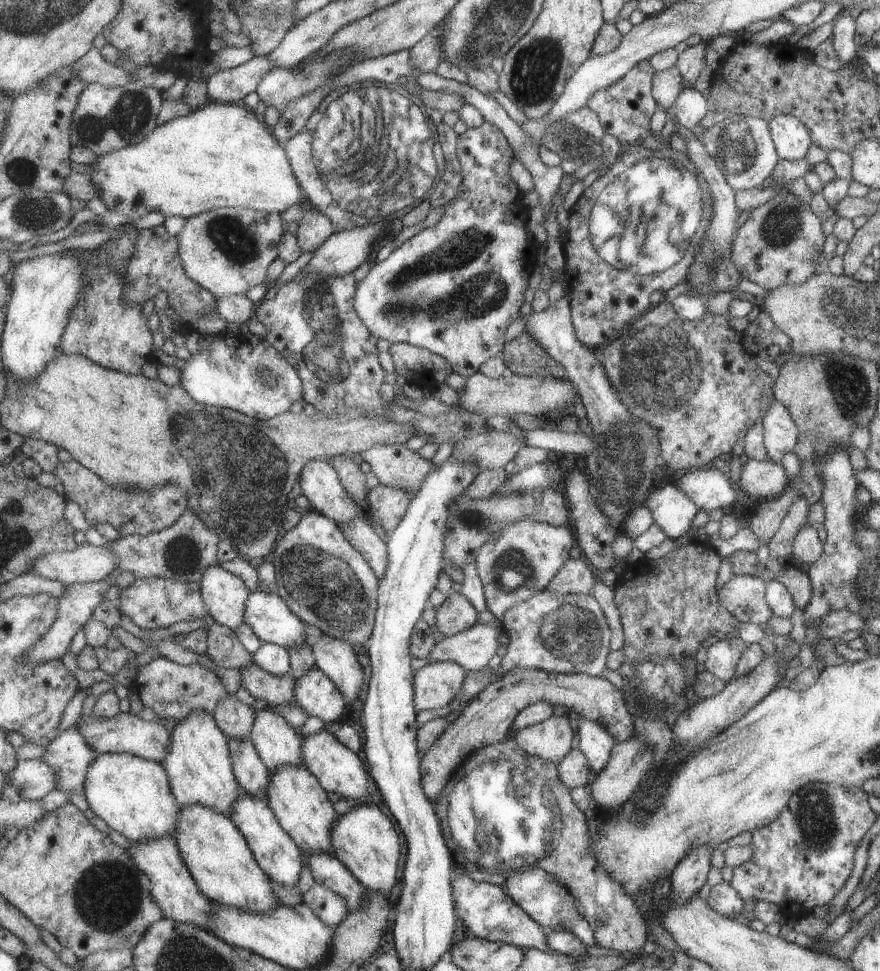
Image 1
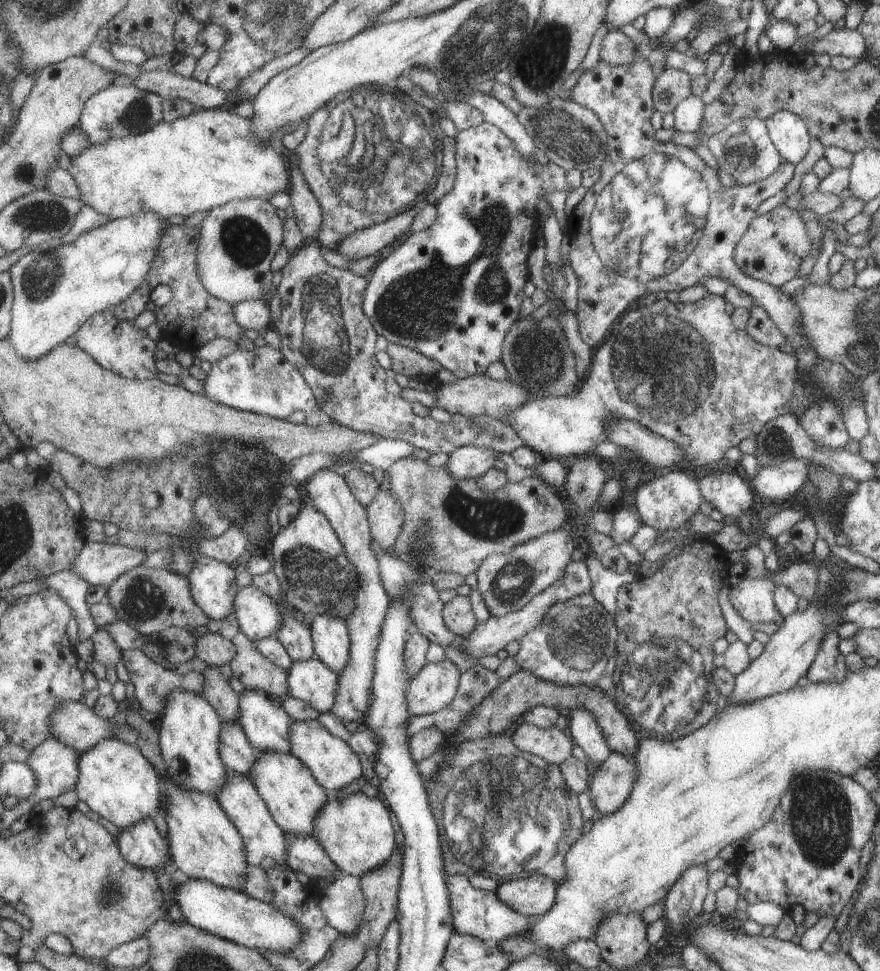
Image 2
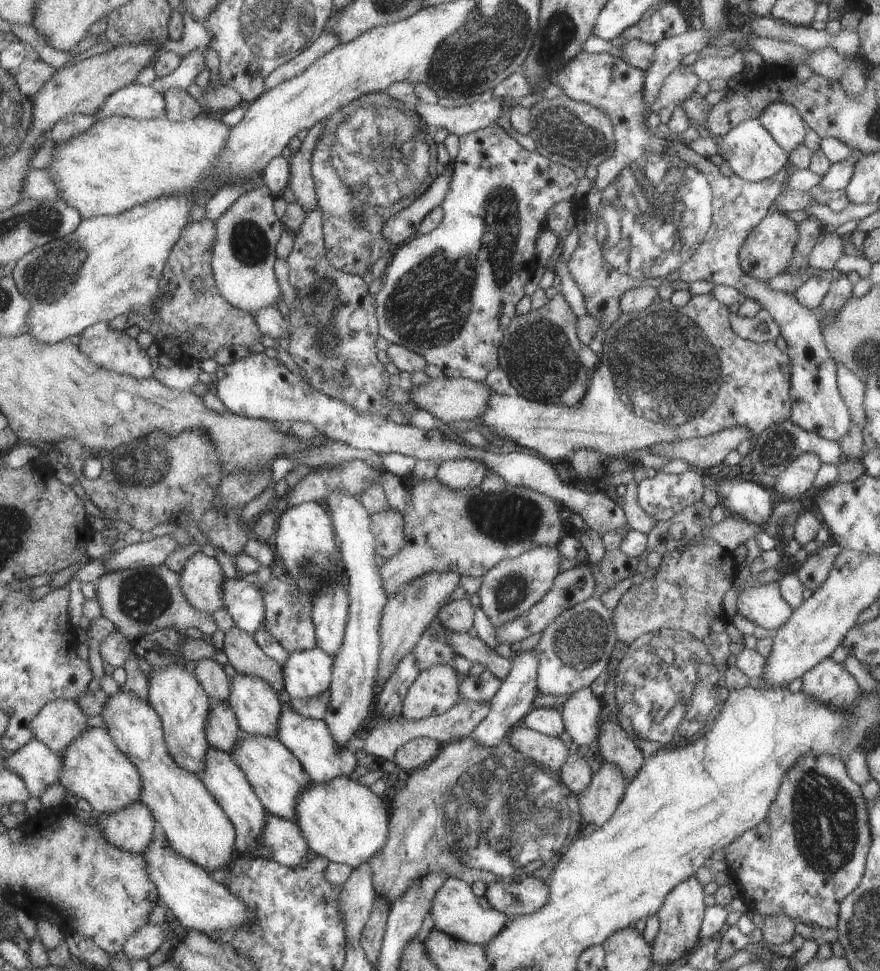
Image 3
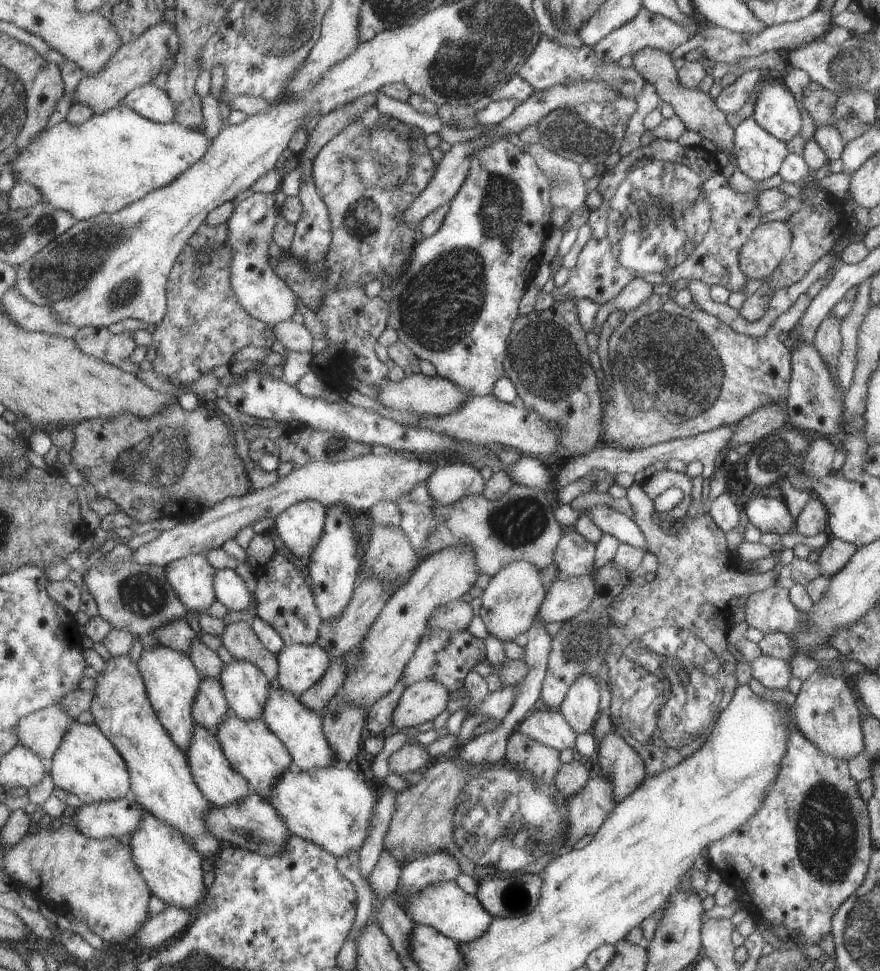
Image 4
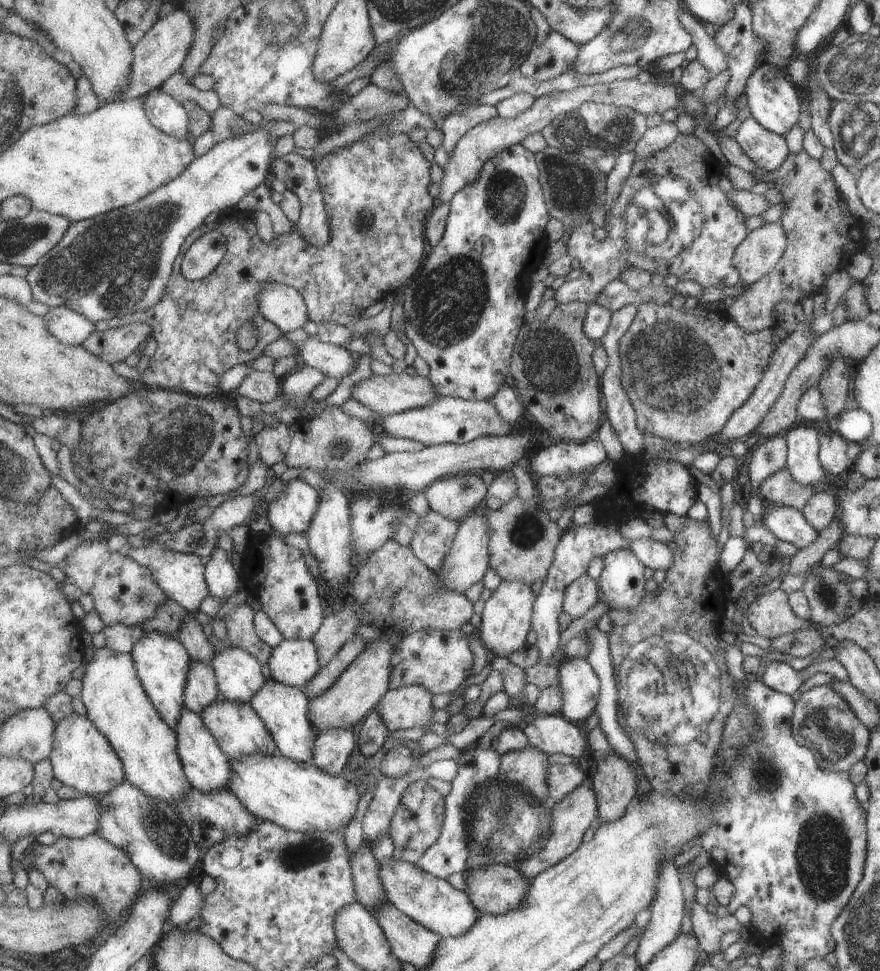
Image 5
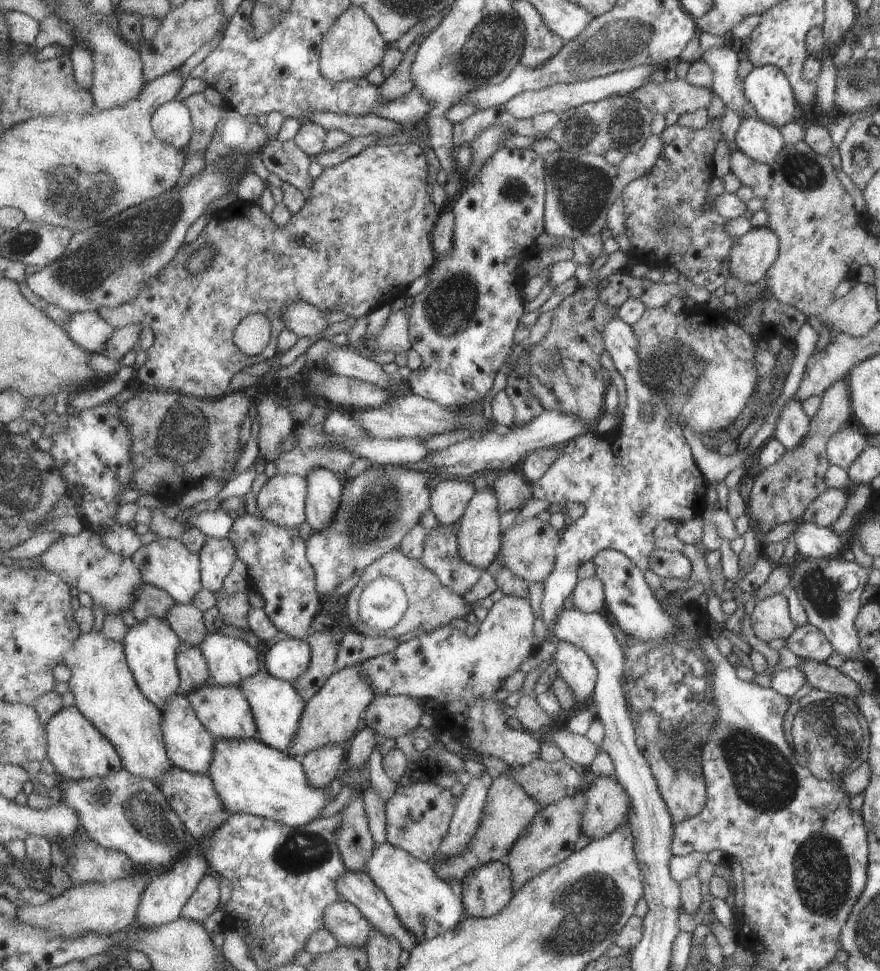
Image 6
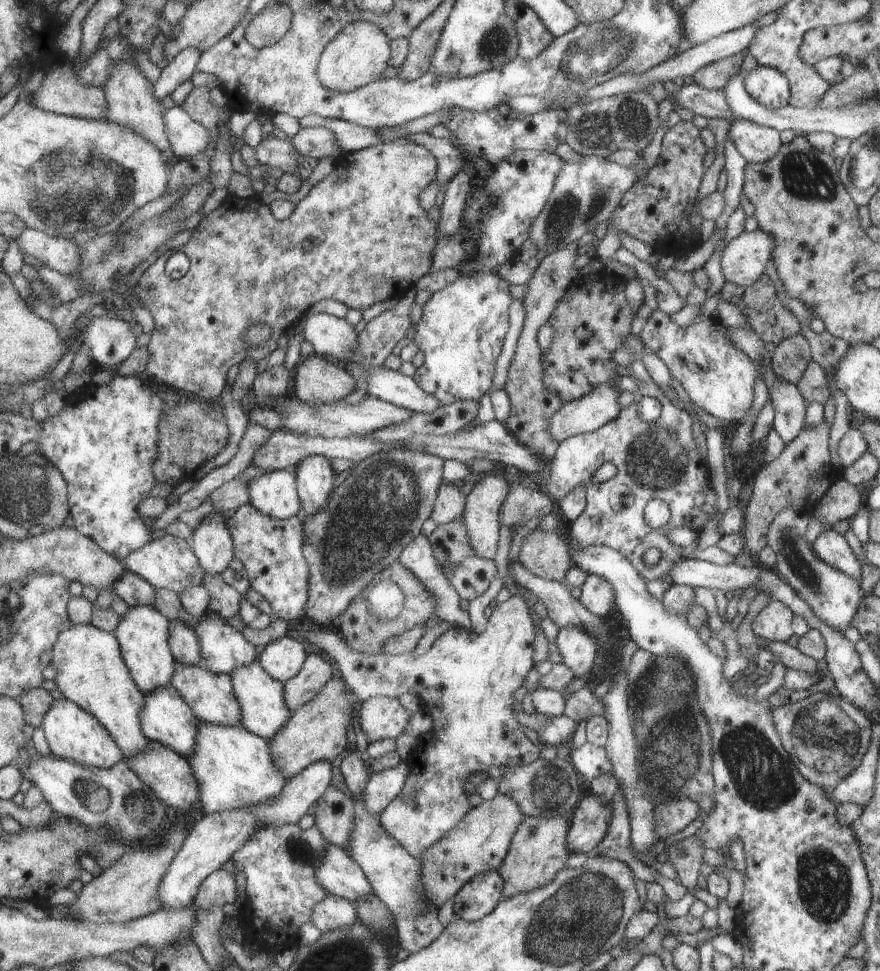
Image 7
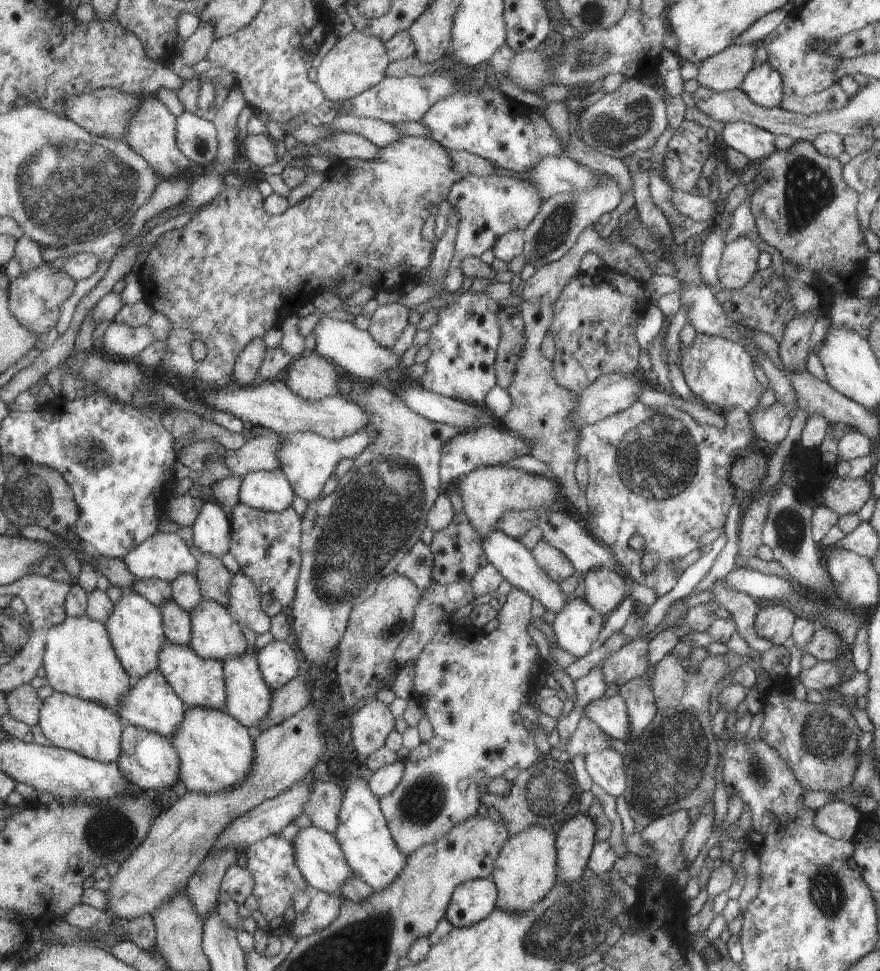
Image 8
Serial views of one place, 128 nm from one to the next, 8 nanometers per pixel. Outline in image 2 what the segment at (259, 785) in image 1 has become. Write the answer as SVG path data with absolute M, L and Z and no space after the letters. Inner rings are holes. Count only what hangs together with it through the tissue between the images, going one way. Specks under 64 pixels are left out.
M223 722L223 735L220 736L220 756L227 769L236 774L251 778L250 768L258 760L259 750L250 745L244 730L238 722Z

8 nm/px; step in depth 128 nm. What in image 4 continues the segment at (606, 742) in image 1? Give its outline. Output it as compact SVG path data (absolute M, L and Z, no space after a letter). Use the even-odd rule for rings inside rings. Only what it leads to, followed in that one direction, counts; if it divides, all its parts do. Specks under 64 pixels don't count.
M584 673L576 678L567 692L559 711L578 733L592 731L596 720L600 716L598 703L600 702L600 688L594 676Z

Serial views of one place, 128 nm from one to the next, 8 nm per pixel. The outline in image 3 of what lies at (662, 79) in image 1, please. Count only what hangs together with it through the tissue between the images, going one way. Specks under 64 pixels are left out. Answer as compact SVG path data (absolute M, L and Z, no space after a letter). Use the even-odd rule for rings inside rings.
M678 65L664 79L659 95L649 108L651 112L659 112L665 106L681 104L681 102L695 92L700 77L693 71L692 65Z

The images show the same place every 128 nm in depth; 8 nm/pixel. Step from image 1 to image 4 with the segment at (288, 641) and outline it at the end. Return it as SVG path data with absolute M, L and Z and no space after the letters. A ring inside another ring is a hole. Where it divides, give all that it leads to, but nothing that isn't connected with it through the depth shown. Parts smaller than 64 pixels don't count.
M217 569L213 585L215 599L229 611L252 608L254 592L249 590L245 580L234 569Z

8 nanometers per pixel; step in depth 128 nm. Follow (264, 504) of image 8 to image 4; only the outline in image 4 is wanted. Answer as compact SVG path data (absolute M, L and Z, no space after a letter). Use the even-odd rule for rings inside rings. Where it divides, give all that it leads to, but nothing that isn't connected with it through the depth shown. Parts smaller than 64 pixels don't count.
M306 499L286 507L276 518L275 528L297 559L304 562L323 534L327 506Z

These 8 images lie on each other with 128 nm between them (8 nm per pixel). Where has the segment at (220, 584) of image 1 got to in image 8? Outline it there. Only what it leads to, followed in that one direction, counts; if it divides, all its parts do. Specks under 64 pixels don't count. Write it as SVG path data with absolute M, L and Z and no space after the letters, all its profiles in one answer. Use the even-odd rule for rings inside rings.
M159 532L133 548L124 559L140 579L159 578L170 582L182 573L195 574L199 561L178 533Z

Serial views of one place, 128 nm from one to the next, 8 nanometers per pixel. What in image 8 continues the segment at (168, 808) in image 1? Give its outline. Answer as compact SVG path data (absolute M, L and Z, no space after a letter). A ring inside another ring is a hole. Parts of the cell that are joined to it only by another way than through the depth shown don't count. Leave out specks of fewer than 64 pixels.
M55 691L45 700L40 725L45 736L56 747L79 752L103 763L116 763L122 756L123 734L127 723L105 704Z

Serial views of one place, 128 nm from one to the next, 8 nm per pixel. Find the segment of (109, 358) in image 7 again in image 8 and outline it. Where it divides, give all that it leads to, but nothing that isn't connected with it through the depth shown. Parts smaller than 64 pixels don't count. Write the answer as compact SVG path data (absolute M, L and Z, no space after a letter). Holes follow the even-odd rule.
M112 322L102 338L108 356L126 360L136 360L139 352L155 341L147 324L131 327L116 322Z

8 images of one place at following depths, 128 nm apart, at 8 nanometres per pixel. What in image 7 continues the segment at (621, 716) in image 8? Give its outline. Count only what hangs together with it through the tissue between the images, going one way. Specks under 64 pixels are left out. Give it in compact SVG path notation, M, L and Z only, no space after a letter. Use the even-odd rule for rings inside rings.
M584 686L569 698L565 698L566 708L564 715L576 722L589 721L592 717L605 714L605 702L601 697L596 697L594 693Z

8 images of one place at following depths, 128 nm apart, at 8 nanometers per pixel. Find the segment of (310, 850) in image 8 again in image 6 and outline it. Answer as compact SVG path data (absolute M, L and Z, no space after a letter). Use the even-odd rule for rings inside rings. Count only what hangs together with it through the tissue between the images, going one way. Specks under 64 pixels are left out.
M343 872L343 875L336 879L335 885L339 896L355 904L372 927L375 926L385 935L398 939L402 950L410 952L415 947L418 940L400 922L390 901L367 872Z

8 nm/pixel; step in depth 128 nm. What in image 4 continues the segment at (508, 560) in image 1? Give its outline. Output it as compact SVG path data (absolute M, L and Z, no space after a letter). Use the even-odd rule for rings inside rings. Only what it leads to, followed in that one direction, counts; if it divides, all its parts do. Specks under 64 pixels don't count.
M526 561L507 564L502 571L491 577L483 590L481 618L489 635L503 643L512 642L518 634L530 630L530 624L543 604L546 588L542 586L542 569Z

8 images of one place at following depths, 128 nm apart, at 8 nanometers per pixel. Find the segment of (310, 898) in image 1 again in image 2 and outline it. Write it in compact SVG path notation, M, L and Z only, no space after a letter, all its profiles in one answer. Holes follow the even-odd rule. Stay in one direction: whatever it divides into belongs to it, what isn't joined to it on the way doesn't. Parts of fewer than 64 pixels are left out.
M343 876L324 888L322 908L327 916L328 924L338 932L352 934L358 928L358 922L364 912L364 894L360 888L360 878Z

